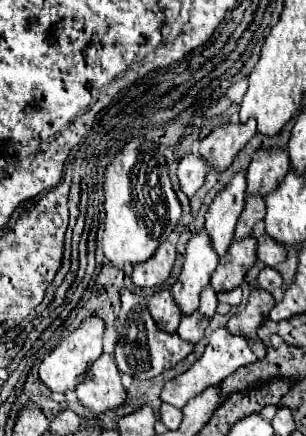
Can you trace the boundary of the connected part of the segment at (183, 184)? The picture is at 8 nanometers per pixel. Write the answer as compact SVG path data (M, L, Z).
M190 153L182 157L176 175L180 181L180 189L186 193L186 197L192 197L204 185L206 171L208 171L208 163L200 155Z

